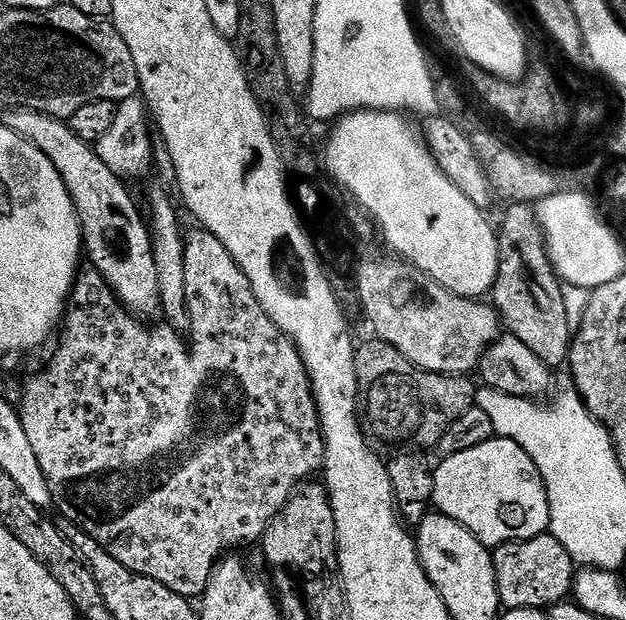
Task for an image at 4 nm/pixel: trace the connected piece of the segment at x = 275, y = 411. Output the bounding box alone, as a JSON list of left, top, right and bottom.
[17,229,324,600]

